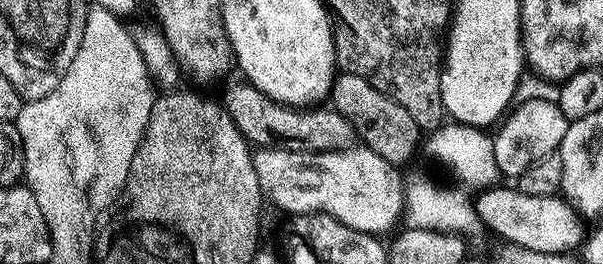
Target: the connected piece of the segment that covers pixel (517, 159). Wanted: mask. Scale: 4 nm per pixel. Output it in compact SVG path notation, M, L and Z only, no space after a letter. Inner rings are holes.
M528 99L518 103L509 113L508 116L500 123L499 132L494 135L494 155L500 175L504 177L512 176L518 178L531 166L532 162L539 161L549 154L558 151L561 140L564 139L565 132L568 131L570 119L565 117L561 112L558 103L547 101L545 99Z

